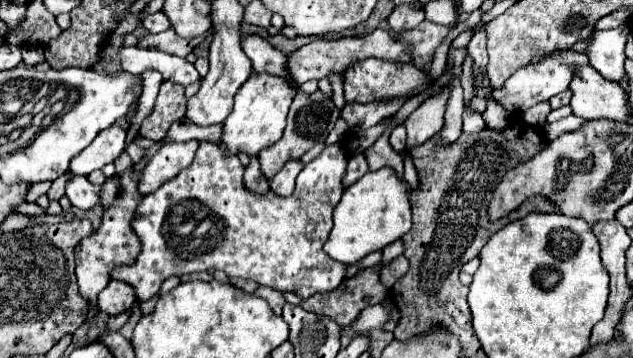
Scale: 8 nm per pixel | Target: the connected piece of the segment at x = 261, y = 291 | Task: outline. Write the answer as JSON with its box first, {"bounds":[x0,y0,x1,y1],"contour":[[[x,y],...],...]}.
{"bounds":[255,287,285,315],"contour":[[[259,287],[259,289],[255,291],[255,295],[261,297],[261,299],[265,299],[265,301],[269,303],[269,307],[271,307],[273,313],[281,315],[281,307],[283,307],[285,299],[283,299],[283,295],[281,295],[279,291],[275,291],[275,289],[267,289],[267,287]]]}

